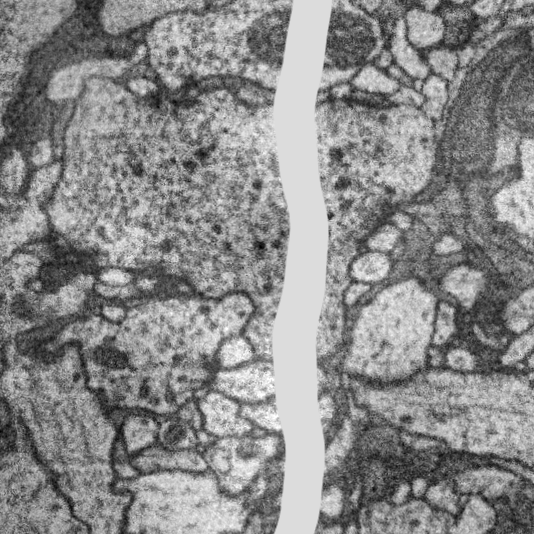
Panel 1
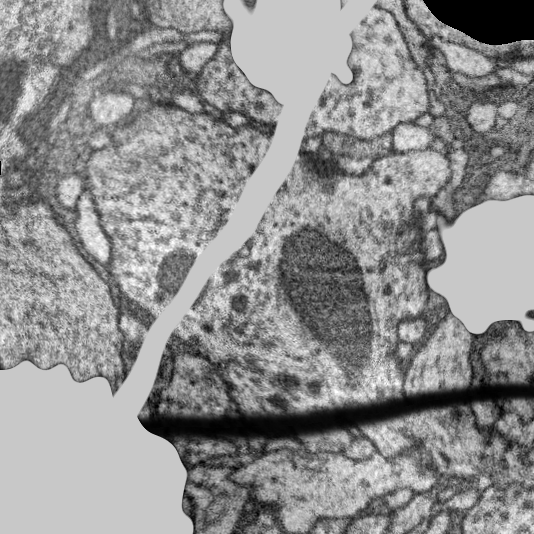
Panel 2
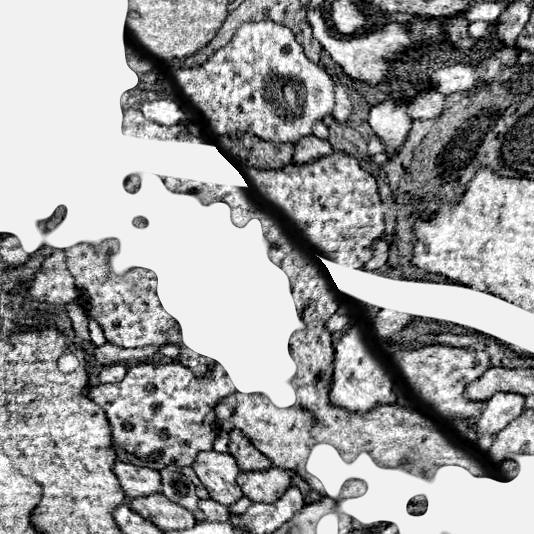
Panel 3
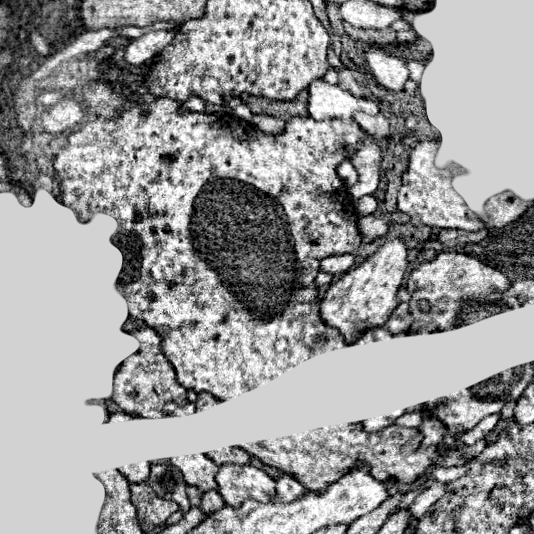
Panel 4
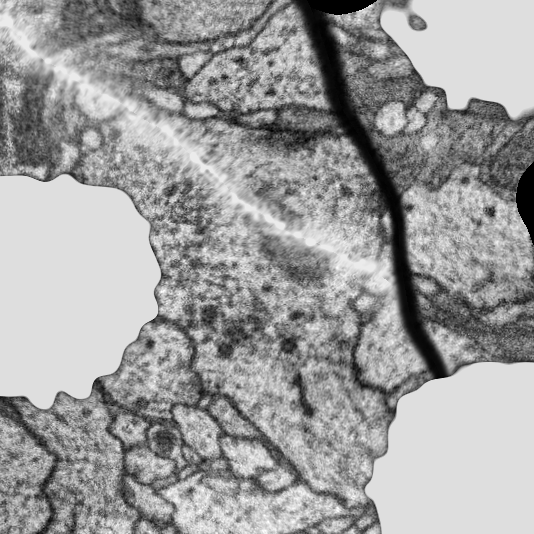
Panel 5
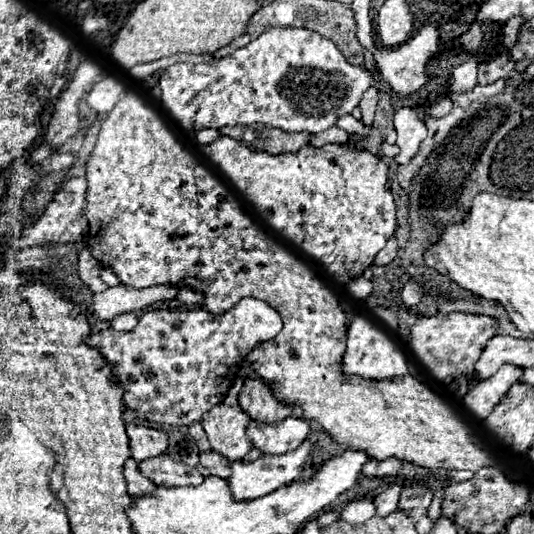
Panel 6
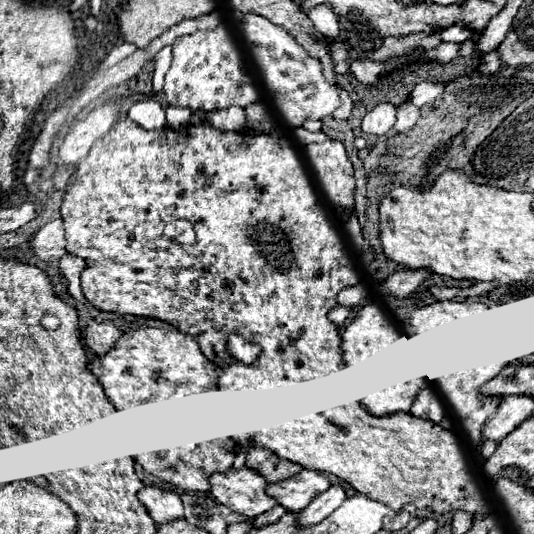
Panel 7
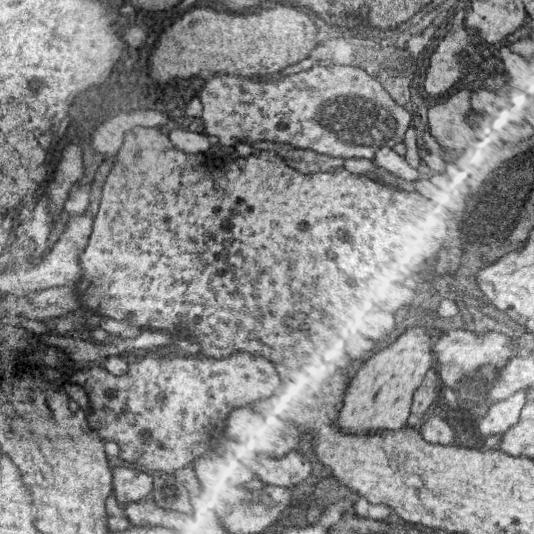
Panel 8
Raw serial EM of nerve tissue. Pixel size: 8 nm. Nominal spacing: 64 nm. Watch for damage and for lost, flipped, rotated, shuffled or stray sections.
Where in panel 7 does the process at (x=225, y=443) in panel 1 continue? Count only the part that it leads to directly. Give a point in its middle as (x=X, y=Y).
(x=317, y=511)

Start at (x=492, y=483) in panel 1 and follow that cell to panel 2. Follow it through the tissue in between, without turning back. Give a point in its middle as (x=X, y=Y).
(x=514, y=529)

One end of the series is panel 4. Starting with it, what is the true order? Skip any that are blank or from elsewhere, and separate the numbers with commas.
4, 2, 5, 7, 3, 6, 8, 1

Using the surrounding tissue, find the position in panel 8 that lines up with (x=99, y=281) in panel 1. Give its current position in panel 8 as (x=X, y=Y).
(x=106, y=334)

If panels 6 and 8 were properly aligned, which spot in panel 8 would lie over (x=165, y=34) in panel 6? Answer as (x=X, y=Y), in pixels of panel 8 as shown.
(x=207, y=47)

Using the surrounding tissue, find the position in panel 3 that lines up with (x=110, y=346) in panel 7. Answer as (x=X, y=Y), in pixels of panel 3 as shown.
(x=118, y=381)

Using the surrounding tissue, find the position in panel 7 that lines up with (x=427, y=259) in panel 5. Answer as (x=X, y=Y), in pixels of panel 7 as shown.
(x=422, y=247)

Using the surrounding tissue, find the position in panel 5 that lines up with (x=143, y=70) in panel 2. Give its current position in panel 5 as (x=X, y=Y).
(x=124, y=64)

